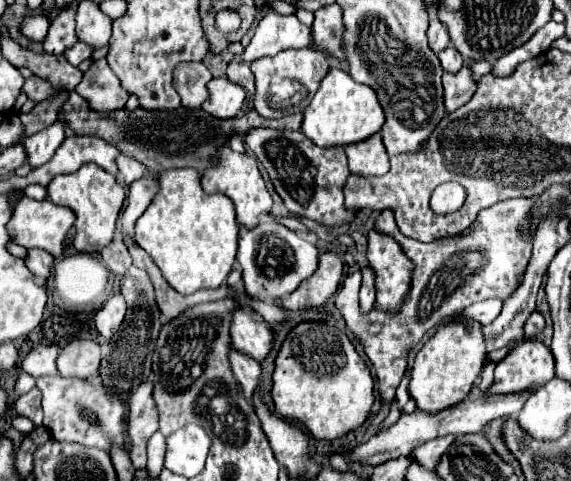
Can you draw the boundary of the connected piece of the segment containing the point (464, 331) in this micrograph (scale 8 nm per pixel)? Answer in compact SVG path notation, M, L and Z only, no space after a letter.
M461 317L441 325L435 335L429 337L429 341L421 347L413 363L409 393L417 407L427 413L437 413L463 401L479 377L485 353L485 337L477 321L465 321L465 317Z

